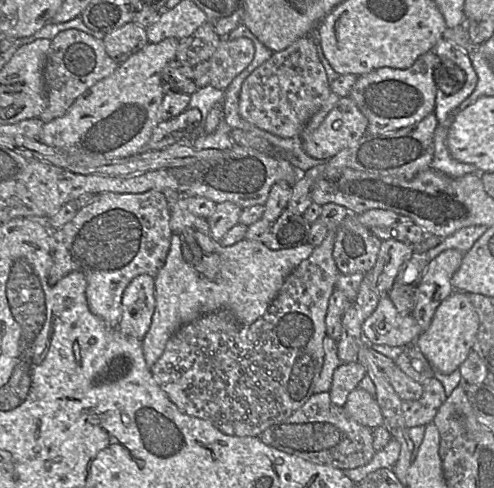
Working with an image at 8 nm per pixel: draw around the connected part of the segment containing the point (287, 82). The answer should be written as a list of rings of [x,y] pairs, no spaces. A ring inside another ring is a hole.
[[[309,36],[299,38],[287,48],[274,52],[244,80],[239,95],[239,114],[250,124],[281,138],[301,136],[310,118],[317,113],[332,93],[326,71],[318,56],[315,41]]]

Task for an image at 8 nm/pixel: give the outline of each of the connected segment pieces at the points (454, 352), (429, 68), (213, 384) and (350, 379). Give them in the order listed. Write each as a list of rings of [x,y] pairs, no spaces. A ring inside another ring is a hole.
[[[454,290],[437,307],[429,328],[420,333],[414,343],[430,362],[433,369],[442,374],[450,374],[458,370],[473,350],[478,328],[478,314],[466,293]]]
[[[429,51],[421,55],[410,68],[381,67],[359,76],[349,96],[368,119],[367,133],[379,135],[405,128],[432,113],[437,92],[434,69],[440,62],[434,51]]]
[[[329,231],[324,241],[316,247],[313,253],[285,279],[280,291],[270,304],[267,311],[251,325],[239,323],[228,309],[219,309],[204,314],[196,320],[182,326],[168,340],[164,352],[156,363],[150,367],[150,371],[160,388],[168,398],[187,415],[206,420],[213,424],[222,433],[231,436],[259,436],[267,428],[290,417],[295,411],[301,408],[308,399],[316,394],[314,388],[322,371],[324,364],[324,339],[326,334],[326,314],[329,305],[329,298],[336,288],[336,282],[340,272],[333,259],[333,247],[336,231]]]
[[[358,362],[342,364],[333,375],[330,396],[332,402],[340,407],[344,407],[348,395],[357,389],[359,383],[367,375],[367,369]]]

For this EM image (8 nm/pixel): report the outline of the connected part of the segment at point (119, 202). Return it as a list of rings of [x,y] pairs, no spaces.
[[[163,192],[101,193],[79,210],[72,221],[52,231],[53,266],[49,283],[54,285],[70,272],[82,272],[87,281],[86,298],[91,312],[111,328],[117,328],[124,290],[141,274],[155,278],[165,264],[170,245],[170,210]]]

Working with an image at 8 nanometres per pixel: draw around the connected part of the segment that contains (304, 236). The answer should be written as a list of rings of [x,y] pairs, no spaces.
[[[286,208],[270,226],[265,245],[272,250],[288,249],[307,244],[311,223],[302,215]]]

